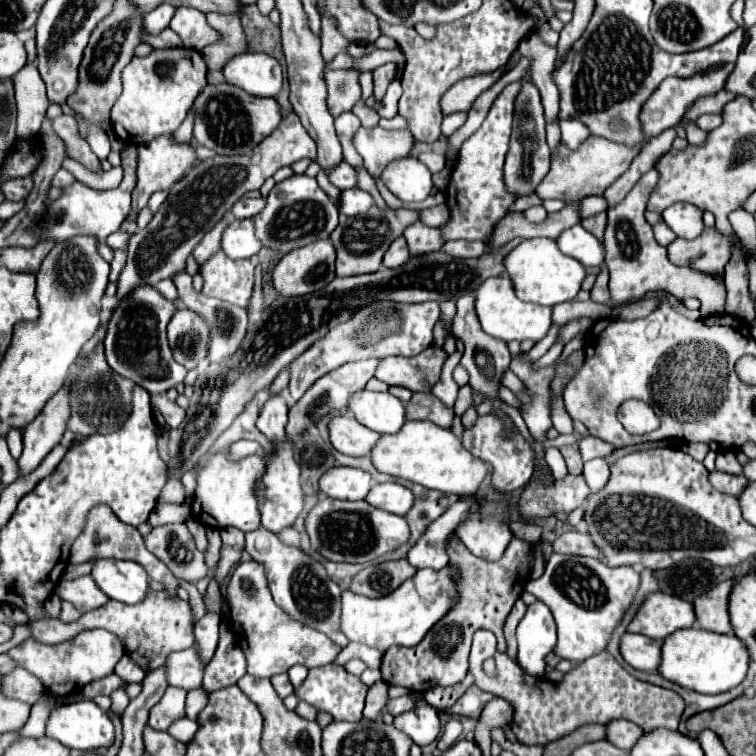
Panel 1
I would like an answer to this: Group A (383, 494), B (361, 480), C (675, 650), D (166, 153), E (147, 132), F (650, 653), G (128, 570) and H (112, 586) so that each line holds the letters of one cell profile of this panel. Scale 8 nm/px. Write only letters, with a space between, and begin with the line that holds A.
A
B
C
D
E
F
G H

